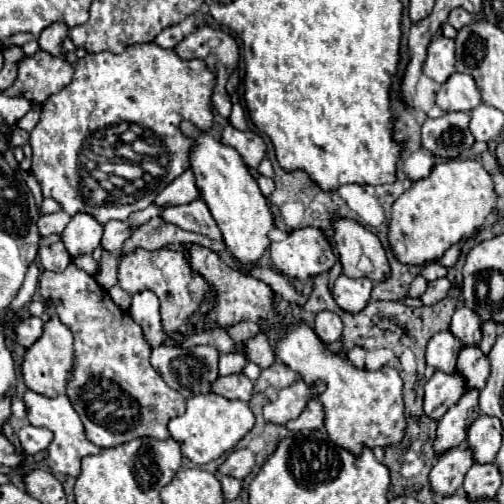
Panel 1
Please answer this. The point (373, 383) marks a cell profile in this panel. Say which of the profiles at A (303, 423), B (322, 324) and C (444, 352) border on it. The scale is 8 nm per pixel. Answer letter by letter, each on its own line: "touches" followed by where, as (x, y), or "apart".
A: touches (324, 412)
B: touches (318, 337)
C: apart

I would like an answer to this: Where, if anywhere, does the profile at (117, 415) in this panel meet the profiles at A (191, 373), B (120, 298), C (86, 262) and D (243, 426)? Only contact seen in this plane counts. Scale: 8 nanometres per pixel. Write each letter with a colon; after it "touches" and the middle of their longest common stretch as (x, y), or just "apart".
A: touches (162, 377)
B: touches (115, 303)
C: touches (82, 269)
D: touches (175, 417)

